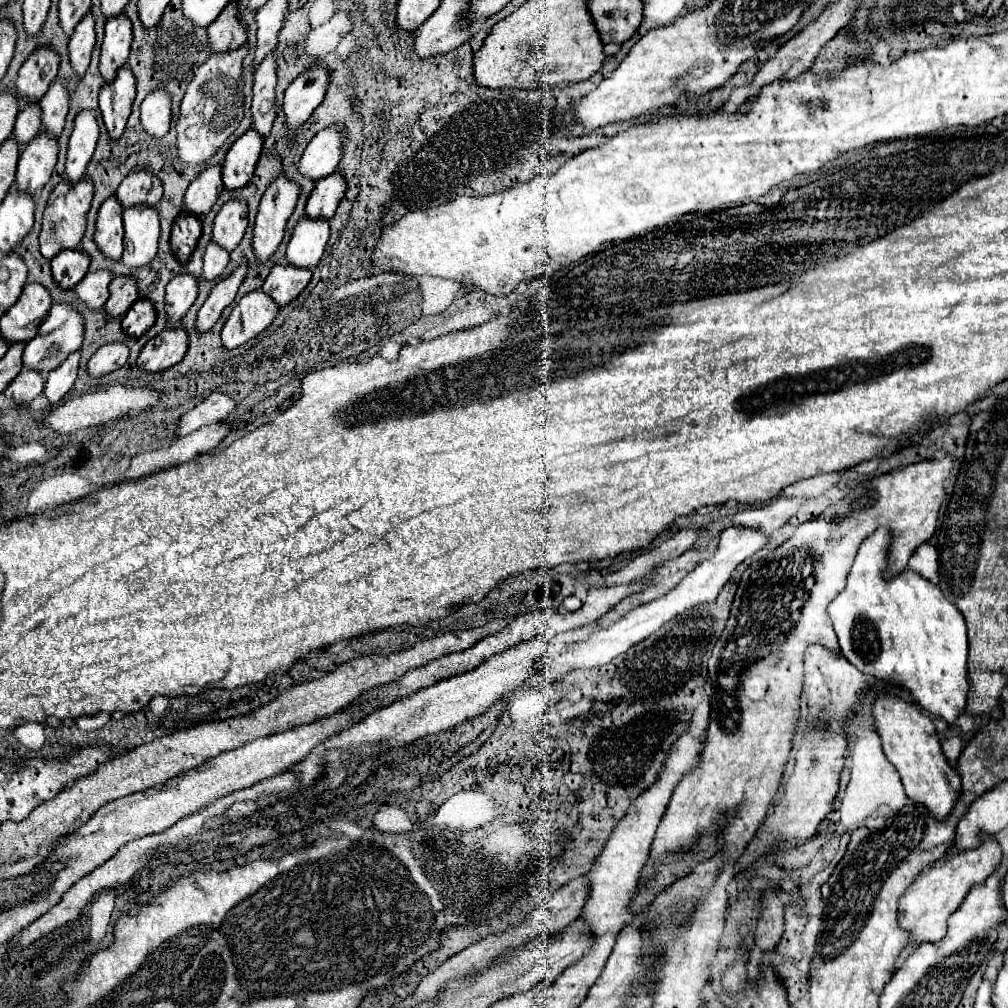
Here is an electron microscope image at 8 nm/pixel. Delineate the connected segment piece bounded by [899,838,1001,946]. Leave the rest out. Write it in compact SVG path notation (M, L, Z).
M985 838L985 842L967 852L945 856L935 862L929 870L921 872L915 882L905 890L899 900L899 924L909 934L907 946L919 946L925 942L939 942L947 932L947 918L961 906L965 896L975 884L985 882L1001 864L1001 846L995 838Z

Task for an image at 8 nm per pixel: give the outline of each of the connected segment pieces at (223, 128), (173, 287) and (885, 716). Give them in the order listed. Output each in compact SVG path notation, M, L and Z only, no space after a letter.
M247 44L237 50L211 54L207 62L197 68L181 102L181 116L177 122L177 154L185 164L197 164L211 158L239 126L245 104L245 96L239 90L245 56Z
M177 274L169 286L167 286L167 316L169 316L169 324L167 328L177 328L181 324L181 318L185 316L185 312L191 308L191 304L197 298L197 278L193 274Z
M883 694L873 702L873 716L883 742L883 752L901 774L907 796L913 802L923 804L937 820L947 818L961 794L961 776L947 762L937 740L933 720L913 704L907 704L893 694Z

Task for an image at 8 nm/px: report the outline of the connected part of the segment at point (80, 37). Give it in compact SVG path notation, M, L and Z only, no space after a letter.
M89 12L77 24L77 30L71 34L71 42L69 42L71 66L79 76L83 76L89 66L93 46L95 46L95 20L93 20L93 14Z

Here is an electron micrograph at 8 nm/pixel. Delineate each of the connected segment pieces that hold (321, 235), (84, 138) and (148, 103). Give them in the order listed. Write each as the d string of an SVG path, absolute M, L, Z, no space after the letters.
M303 216L287 244L287 262L299 268L315 268L329 240L329 222L325 218Z
M81 110L75 118L75 128L69 140L69 152L67 152L67 178L71 182L77 182L85 176L85 168L95 152L99 138L99 124L93 110Z
M157 88L141 104L141 124L149 136L161 138L171 126L171 94Z

